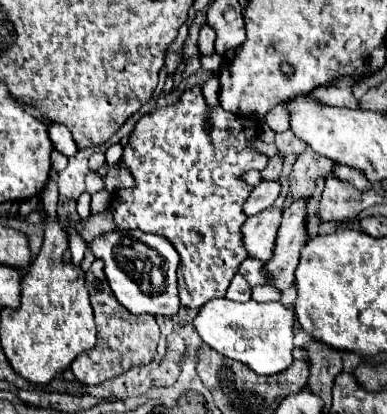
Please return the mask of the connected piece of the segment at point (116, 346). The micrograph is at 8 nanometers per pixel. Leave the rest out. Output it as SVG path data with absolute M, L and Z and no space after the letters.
M95 260L93 266L87 270L87 288L89 288L91 306L95 312L97 344L91 352L77 356L75 362L71 364L71 372L75 374L75 378L83 384L101 384L135 366L149 364L155 356L157 342L159 342L159 326L155 322L155 316L151 316L151 314L135 316L115 300L109 284L103 276L101 260Z

